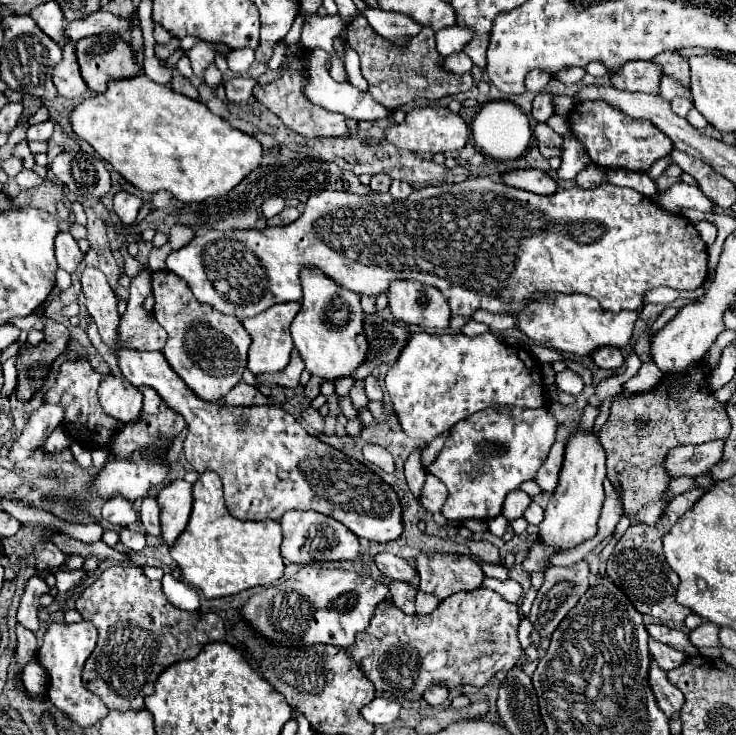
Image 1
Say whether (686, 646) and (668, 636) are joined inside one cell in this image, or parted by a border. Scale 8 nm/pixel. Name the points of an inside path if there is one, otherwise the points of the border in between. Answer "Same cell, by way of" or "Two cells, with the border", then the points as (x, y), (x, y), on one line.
Same cell, by way of (677, 639)

